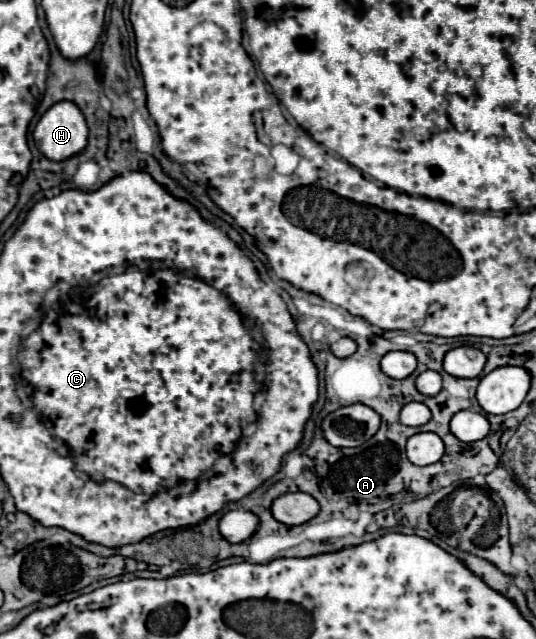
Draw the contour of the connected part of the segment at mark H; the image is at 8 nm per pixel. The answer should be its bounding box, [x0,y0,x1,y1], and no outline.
[32,101,88,161]

